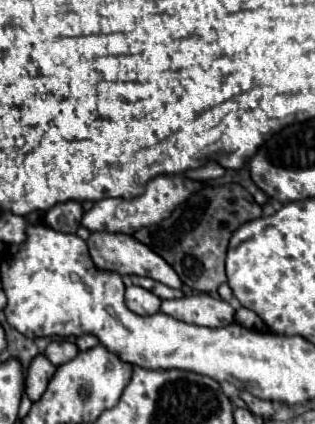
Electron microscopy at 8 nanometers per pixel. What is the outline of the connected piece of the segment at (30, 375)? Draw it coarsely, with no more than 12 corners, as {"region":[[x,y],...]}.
{"region":[[45,355],[33,357],[25,375],[31,401],[43,395],[55,365]]}

